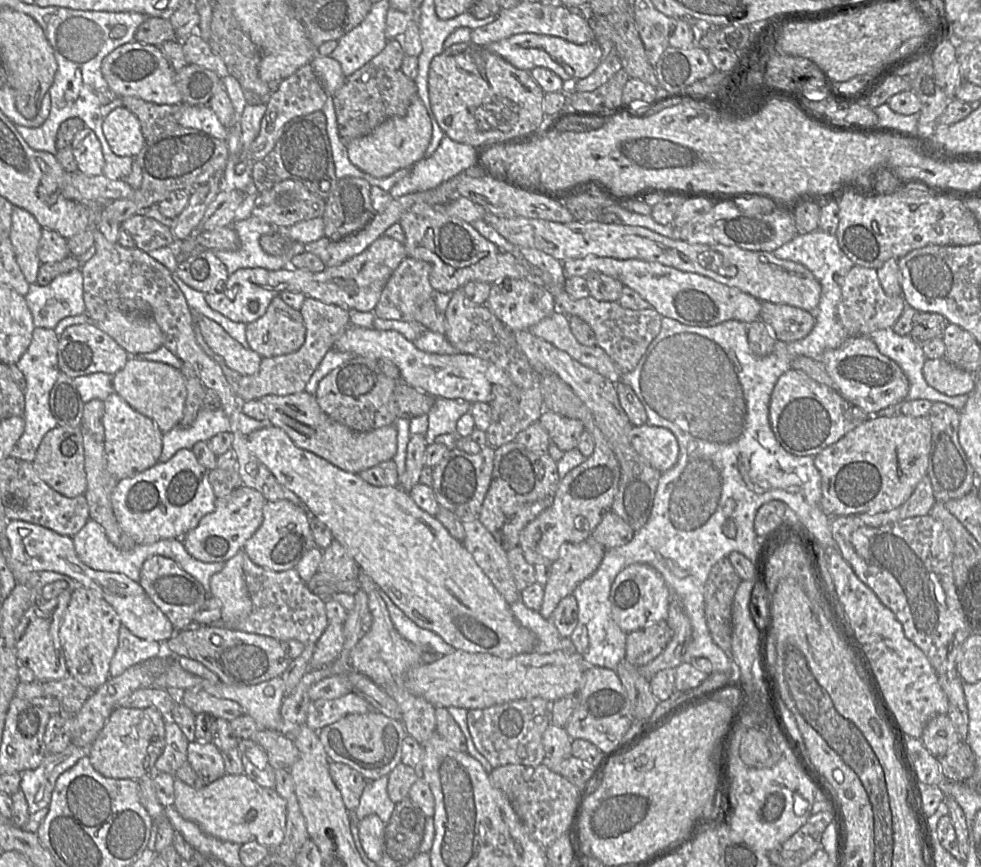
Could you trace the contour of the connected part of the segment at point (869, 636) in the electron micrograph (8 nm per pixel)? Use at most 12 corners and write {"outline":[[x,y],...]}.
{"outline":[[824,549],[846,614],[910,738],[948,714],[924,652],[837,549]]}

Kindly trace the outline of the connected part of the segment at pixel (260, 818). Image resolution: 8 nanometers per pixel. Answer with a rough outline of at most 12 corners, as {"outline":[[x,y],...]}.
{"outline":[[244,774],[201,789],[173,807],[208,835],[276,851],[286,801]]}

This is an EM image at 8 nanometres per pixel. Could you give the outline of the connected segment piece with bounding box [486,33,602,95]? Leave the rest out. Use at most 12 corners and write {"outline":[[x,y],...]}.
{"outline":[[521,33],[490,43],[514,67],[551,70],[566,95],[599,65],[596,40]]}

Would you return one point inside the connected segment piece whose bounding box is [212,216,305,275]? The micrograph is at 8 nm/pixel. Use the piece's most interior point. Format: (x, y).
(250, 254)

